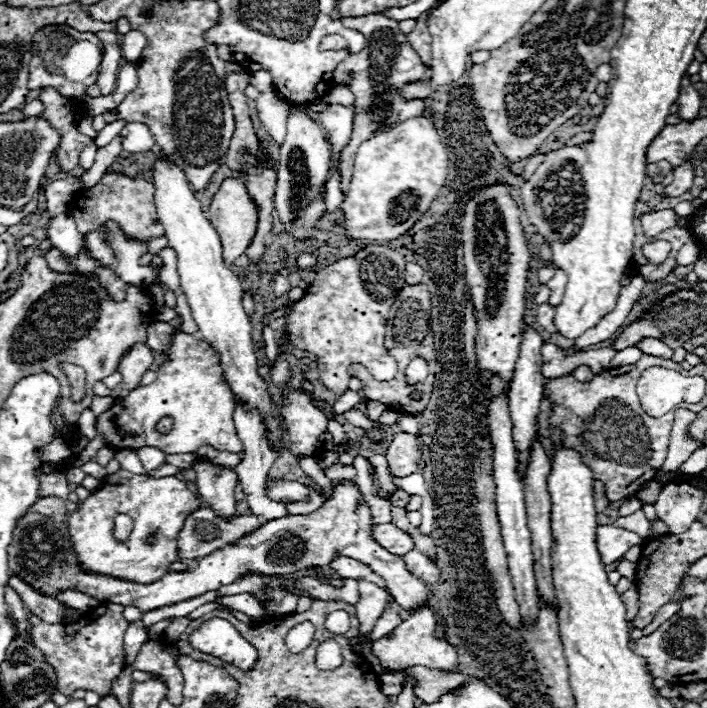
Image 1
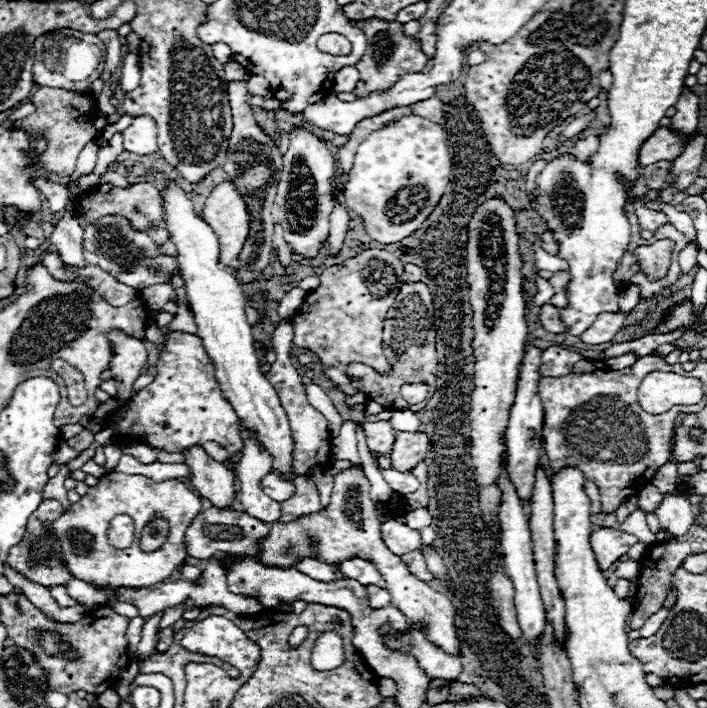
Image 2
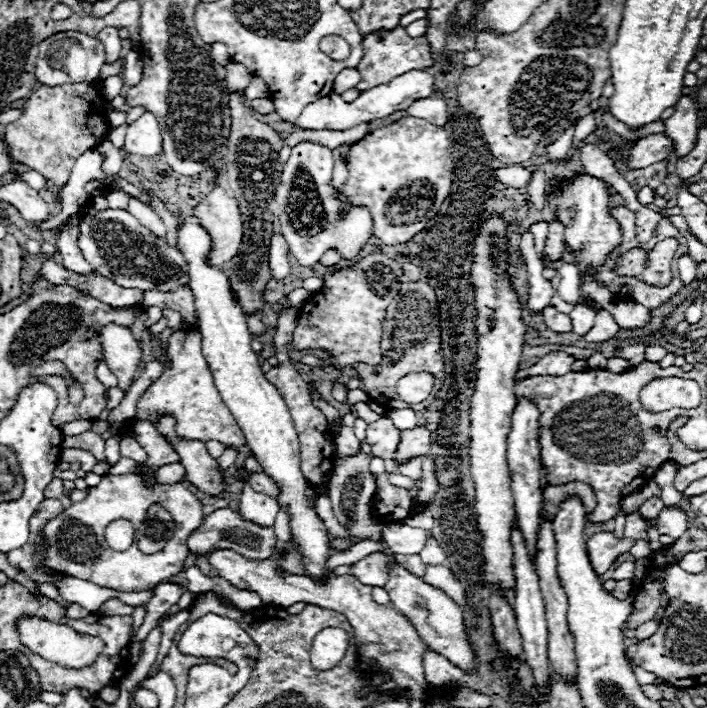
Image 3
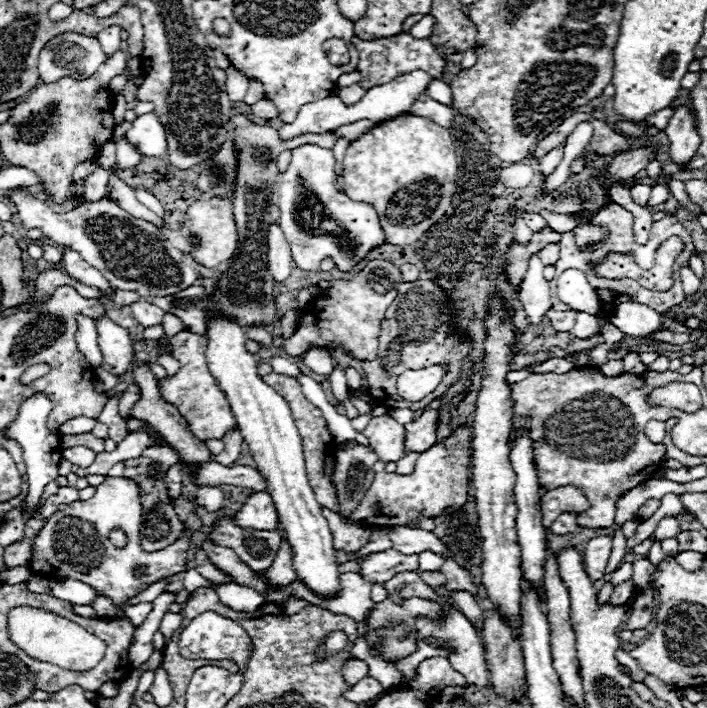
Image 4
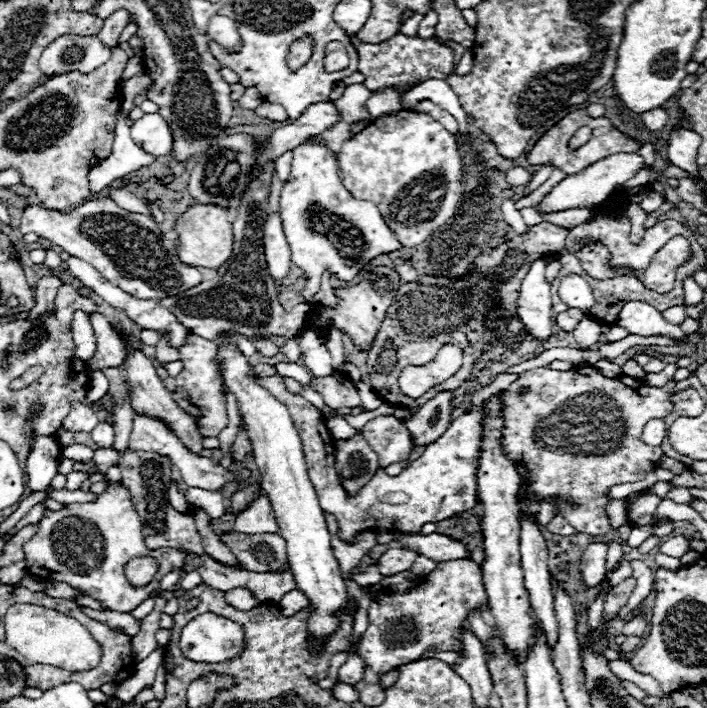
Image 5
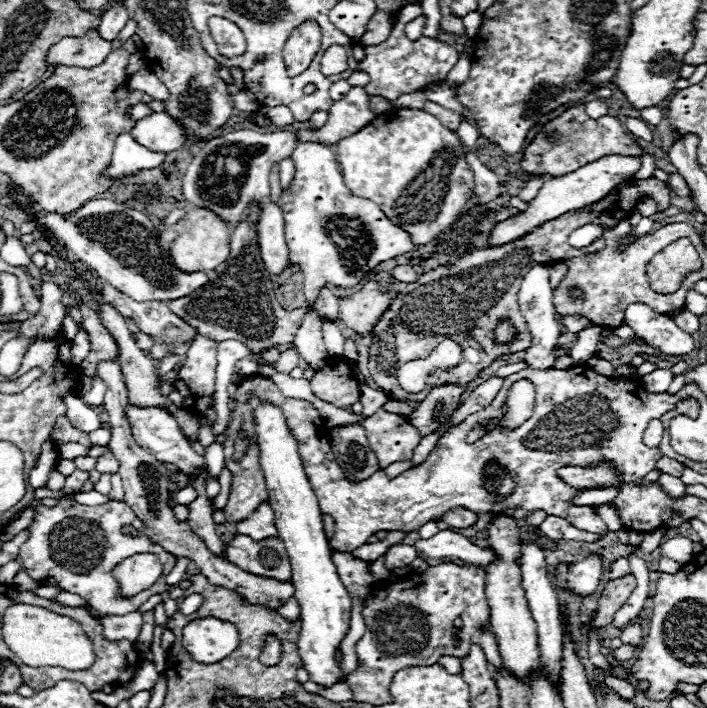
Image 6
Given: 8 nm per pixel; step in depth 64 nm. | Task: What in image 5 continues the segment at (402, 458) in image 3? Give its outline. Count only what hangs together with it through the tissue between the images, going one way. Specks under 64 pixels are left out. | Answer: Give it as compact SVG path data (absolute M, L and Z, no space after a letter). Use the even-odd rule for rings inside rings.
M440 392L432 400L428 400L410 420L406 420L406 428L414 440L414 446L428 446L450 424L452 410L452 392Z

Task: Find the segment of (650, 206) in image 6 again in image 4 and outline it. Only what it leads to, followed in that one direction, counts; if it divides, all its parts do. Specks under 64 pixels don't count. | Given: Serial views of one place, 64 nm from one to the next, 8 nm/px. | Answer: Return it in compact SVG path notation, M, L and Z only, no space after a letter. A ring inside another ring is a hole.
M657 184L653 186L647 205L654 206L665 202L669 196L669 192L669 189L662 185Z

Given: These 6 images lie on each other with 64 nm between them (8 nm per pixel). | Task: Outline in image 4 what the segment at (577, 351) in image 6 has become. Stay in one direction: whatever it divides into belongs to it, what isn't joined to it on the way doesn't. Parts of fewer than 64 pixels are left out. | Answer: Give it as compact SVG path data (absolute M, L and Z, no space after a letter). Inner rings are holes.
M576 312L576 324L572 328L572 334L576 338L590 338L598 330L598 320L592 314Z

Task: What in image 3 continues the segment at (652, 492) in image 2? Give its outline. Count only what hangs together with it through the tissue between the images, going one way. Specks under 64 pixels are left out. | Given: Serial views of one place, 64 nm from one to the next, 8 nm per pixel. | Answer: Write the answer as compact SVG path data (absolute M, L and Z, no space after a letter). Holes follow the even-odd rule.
M650 498L650 500L646 500L640 508L638 508L638 512L644 516L644 518L656 518L658 516L658 512L660 512L660 498Z

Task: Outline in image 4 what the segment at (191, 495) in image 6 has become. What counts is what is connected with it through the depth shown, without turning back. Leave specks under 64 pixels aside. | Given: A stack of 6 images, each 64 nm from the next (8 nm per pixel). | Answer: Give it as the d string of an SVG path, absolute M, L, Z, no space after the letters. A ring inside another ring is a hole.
M208 486L198 488L196 502L198 506L204 506L208 512L218 512L222 506L222 500L224 500L224 494L218 488L208 488Z

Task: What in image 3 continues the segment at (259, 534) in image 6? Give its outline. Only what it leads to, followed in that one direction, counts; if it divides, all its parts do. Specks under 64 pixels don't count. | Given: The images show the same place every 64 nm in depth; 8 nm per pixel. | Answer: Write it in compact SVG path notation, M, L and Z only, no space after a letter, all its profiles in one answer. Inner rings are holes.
M248 482L244 484L242 498L240 498L240 514L246 520L252 520L254 524L260 524L260 526L272 526L278 510L280 506L274 498L252 490Z

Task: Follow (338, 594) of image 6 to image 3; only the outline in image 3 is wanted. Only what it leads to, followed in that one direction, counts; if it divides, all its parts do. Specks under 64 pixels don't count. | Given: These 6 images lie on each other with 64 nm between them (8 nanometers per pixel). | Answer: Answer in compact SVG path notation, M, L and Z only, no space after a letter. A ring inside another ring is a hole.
M182 220L176 226L176 236L178 236L176 240L178 250L182 252L188 264L188 278L190 278L188 288L190 292L194 292L198 332L202 334L202 340L204 340L204 356L208 360L216 388L222 400L228 404L230 412L236 416L244 432L246 444L262 462L264 474L268 474L282 488L278 502L290 506L292 536L300 546L302 556L306 558L306 568L310 576L318 580L318 576L322 574L324 562L330 558L328 530L320 520L320 516L306 502L306 494L304 494L306 478L300 472L300 442L298 442L288 406L284 404L278 390L264 378L260 370L258 354L250 346L252 334L248 332L246 316L230 288L228 276L216 266L208 264L208 254L212 250L212 238L208 230L202 228L198 222Z

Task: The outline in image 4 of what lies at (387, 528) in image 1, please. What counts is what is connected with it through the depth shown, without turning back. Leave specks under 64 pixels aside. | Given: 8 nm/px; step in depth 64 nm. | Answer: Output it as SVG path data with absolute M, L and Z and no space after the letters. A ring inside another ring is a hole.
M396 526L396 528L388 528L388 536L392 540L392 548L403 554L412 554L412 552L420 554L424 550L432 550L450 556L446 546L432 532L426 532L422 528Z

